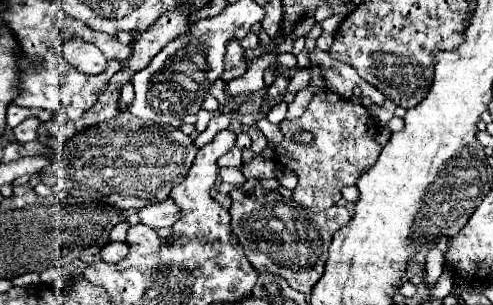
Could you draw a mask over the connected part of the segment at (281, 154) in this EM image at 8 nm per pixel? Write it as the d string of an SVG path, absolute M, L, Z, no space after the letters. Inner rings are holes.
M324 90L312 96L306 112L294 122L284 120L280 124L284 140L274 148L274 160L284 168L290 168L298 176L298 186L292 194L292 200L310 208L326 210L342 198L342 188L356 184L362 170L372 166L382 152L376 144L378 126L368 122L368 114L362 106L356 106L352 100L342 98L332 90ZM300 130L310 130L314 140L310 144L292 142L292 134Z

